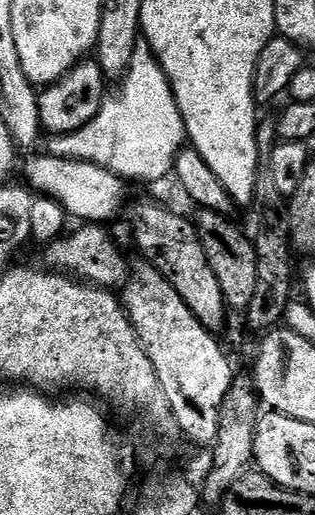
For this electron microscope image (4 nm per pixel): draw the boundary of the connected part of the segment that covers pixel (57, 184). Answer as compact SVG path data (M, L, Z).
M44 154L29 160L25 164L25 176L28 187L34 193L57 200L77 222L88 222L93 226L101 226L121 208L125 200L126 181L111 174L86 160L68 160L62 156Z

